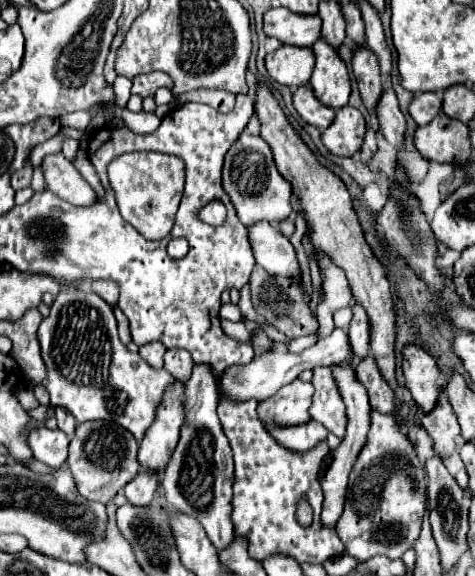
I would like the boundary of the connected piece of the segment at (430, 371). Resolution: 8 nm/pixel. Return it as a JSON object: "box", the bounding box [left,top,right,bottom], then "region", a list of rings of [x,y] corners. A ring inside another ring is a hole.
{"box":[401,343,447,413],"region":[[[409,343],[403,347],[401,369],[405,373],[405,383],[415,403],[425,413],[429,413],[435,407],[439,391],[447,383],[447,379],[443,377],[443,373],[437,367],[437,361],[429,353],[425,353],[421,345]]]}

